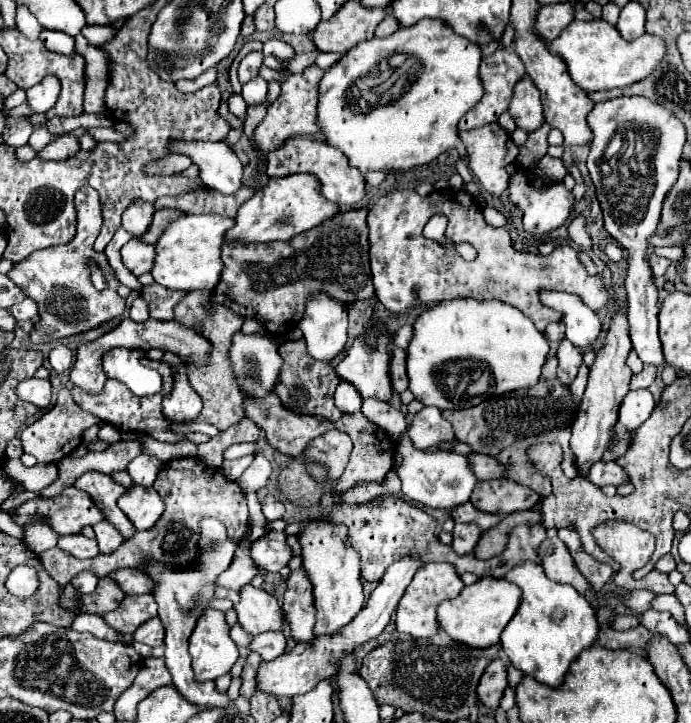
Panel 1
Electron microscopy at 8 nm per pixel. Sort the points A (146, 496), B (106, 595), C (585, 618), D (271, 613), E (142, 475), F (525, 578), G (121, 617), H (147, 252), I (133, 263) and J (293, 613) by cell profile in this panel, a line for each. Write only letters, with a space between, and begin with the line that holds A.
A
B
C F
D
E
G
H I
J

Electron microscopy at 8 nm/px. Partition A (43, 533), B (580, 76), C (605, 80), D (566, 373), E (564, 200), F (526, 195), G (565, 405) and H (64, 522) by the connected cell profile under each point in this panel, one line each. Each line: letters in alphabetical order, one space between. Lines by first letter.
A
B C
D
E F
G
H

